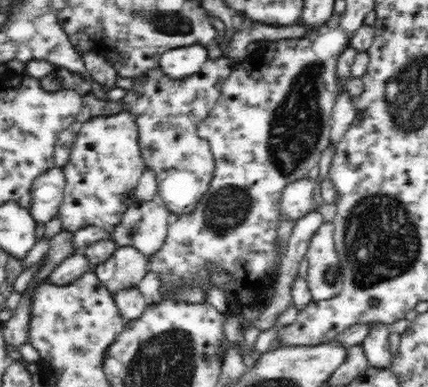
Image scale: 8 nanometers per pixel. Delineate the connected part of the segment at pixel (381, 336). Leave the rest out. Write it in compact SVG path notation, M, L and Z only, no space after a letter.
M379 322L370 324L370 333L362 343L370 366L389 369L394 355L390 352L390 332L392 332L390 324Z

